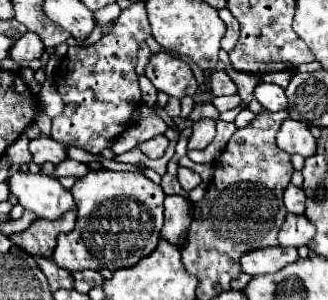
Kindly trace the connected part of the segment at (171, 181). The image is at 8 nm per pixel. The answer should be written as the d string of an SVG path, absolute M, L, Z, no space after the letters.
M163 175L161 187L163 187L163 191L165 191L167 195L181 195L181 197L185 197L185 199L187 199L187 193L181 189L181 185L179 185L177 177L173 177L173 175Z

